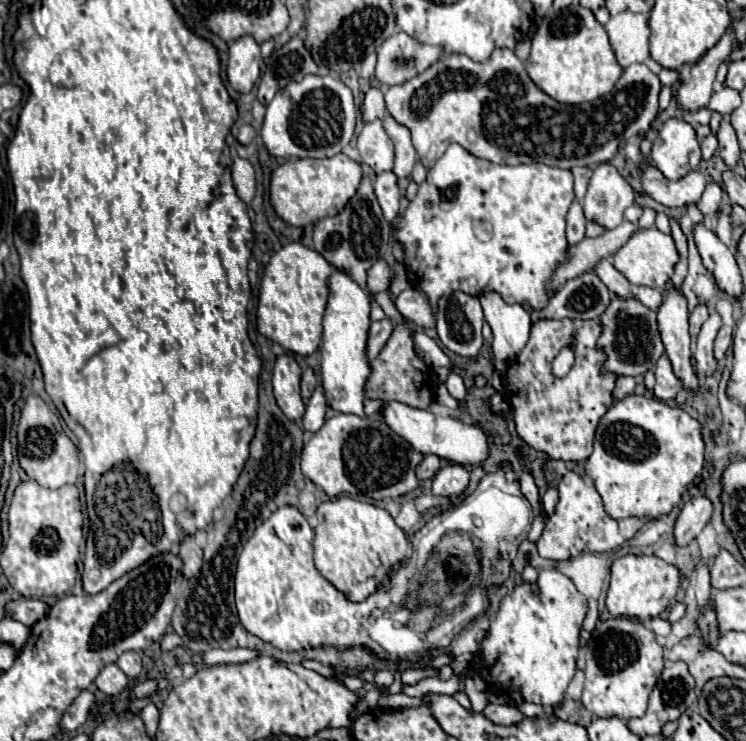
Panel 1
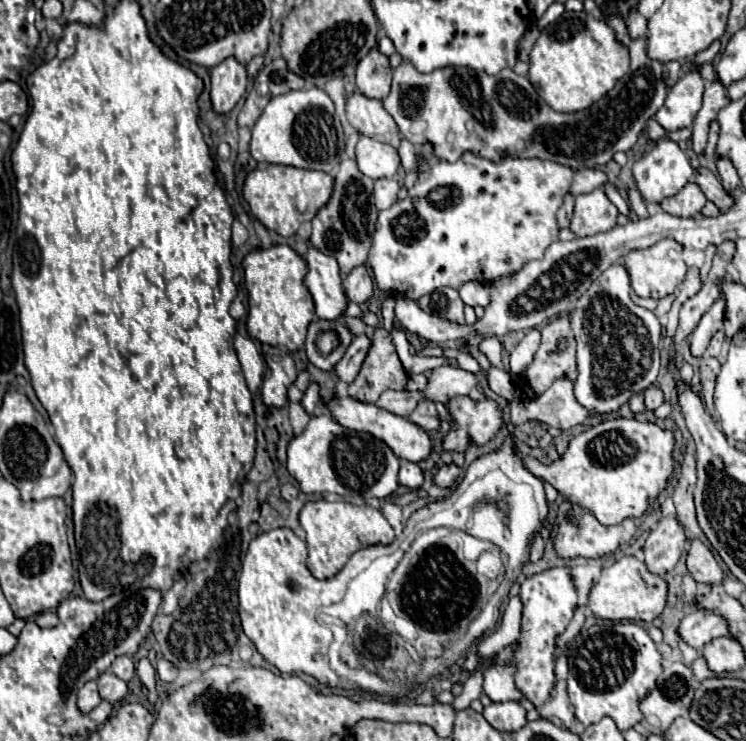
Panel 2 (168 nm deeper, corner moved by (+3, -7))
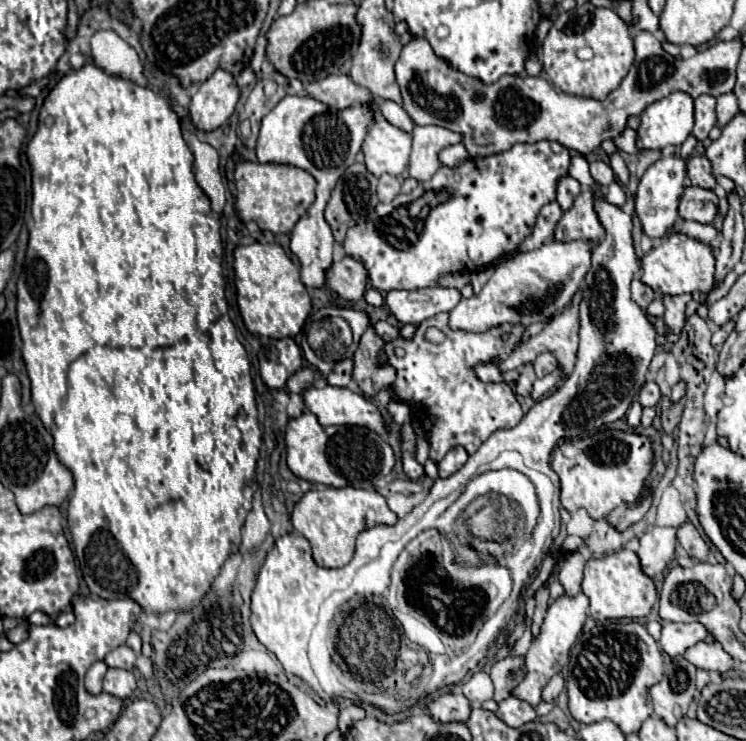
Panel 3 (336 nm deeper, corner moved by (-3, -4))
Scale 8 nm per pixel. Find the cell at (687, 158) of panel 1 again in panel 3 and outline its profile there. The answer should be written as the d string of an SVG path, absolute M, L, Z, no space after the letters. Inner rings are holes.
M675 154L661 156L641 176L635 212L643 224L643 232L649 238L663 238L667 228L677 220L677 208L679 208L679 202L685 190L685 178L687 178L687 162L683 158L677 158Z

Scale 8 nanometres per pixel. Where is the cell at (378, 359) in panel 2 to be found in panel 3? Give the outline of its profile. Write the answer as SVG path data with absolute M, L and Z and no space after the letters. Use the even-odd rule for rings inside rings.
M369 326L367 332L361 336L359 348L353 356L353 380L369 398L377 398L383 388L389 388L395 382L395 368L379 360L379 352L383 348L385 340L373 330L373 326Z

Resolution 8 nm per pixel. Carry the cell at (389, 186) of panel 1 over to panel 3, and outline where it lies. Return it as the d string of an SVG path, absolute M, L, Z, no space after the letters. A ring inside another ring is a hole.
M383 174L379 178L379 186L377 186L377 196L381 202L391 202L397 194L401 192L401 182L397 176L391 174Z

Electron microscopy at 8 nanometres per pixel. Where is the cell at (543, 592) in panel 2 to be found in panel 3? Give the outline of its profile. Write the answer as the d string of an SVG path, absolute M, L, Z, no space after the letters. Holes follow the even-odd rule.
M571 552L563 560L563 568L557 572L557 580L565 588L565 596L577 596L581 594L581 582L583 582L583 568L585 568L585 558L581 552Z

